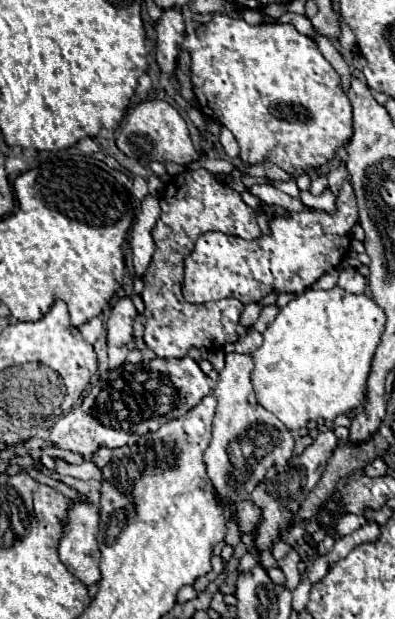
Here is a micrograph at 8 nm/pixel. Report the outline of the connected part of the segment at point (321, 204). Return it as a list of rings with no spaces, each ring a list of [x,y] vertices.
[[[330,189],[322,191],[320,195],[312,195],[310,191],[300,191],[300,201],[306,207],[314,207],[314,209],[334,209],[334,195]]]

